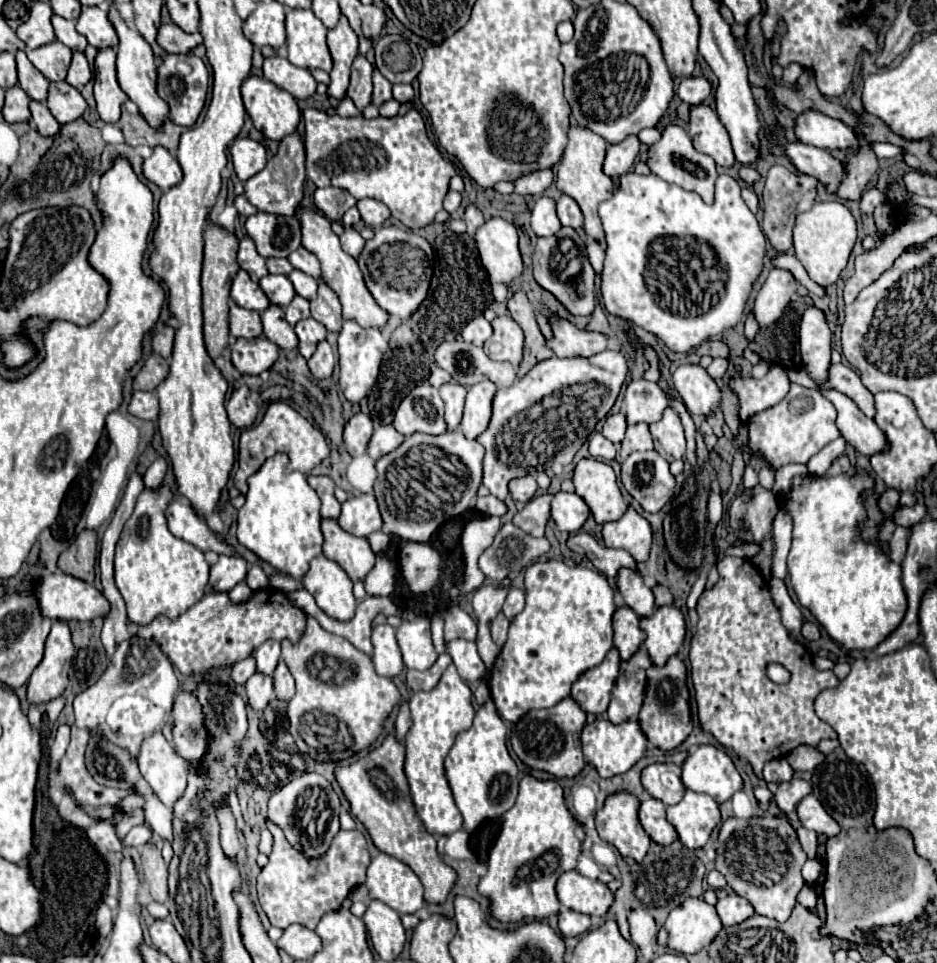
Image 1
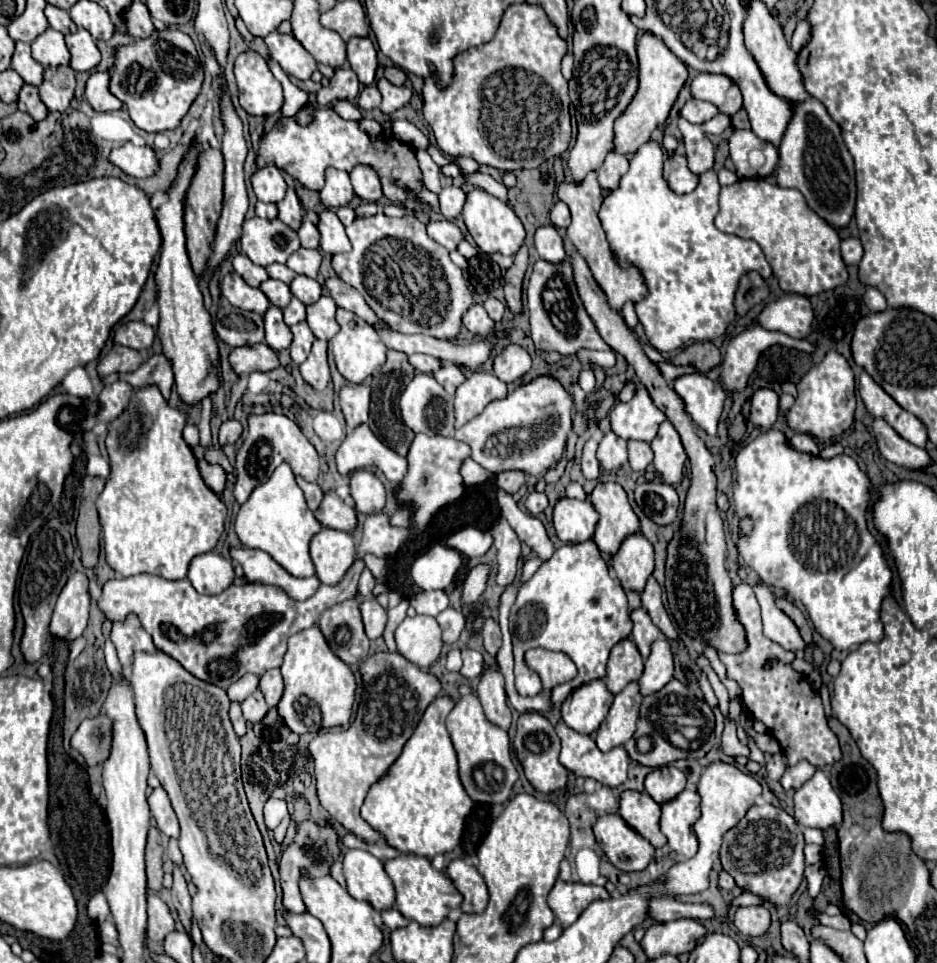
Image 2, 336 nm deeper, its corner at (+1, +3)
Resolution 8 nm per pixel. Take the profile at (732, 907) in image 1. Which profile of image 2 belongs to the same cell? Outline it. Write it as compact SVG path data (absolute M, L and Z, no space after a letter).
M747 906L747 908L737 908L733 924L743 936L765 936L769 934L771 926L771 914L765 906Z

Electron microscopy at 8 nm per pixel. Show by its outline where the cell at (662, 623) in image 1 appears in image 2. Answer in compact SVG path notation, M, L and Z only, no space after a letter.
M657 640L653 644L649 658L645 660L645 672L639 678L639 692L651 696L659 692L673 678L673 652L667 640Z

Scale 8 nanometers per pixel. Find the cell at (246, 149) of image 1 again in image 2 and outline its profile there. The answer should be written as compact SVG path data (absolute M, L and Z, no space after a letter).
M261 168L251 178L253 190L261 202L281 202L287 192L287 184L279 172L279 168Z

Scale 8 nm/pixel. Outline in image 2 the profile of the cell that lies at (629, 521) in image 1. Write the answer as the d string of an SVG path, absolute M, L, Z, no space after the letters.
M639 532L637 536L629 536L617 554L613 554L613 570L615 570L615 576L619 578L621 586L625 590L635 590L635 592L643 592L645 584L647 584L647 578L653 574L653 568L655 568L655 556L653 556L653 546L649 544L649 540Z

